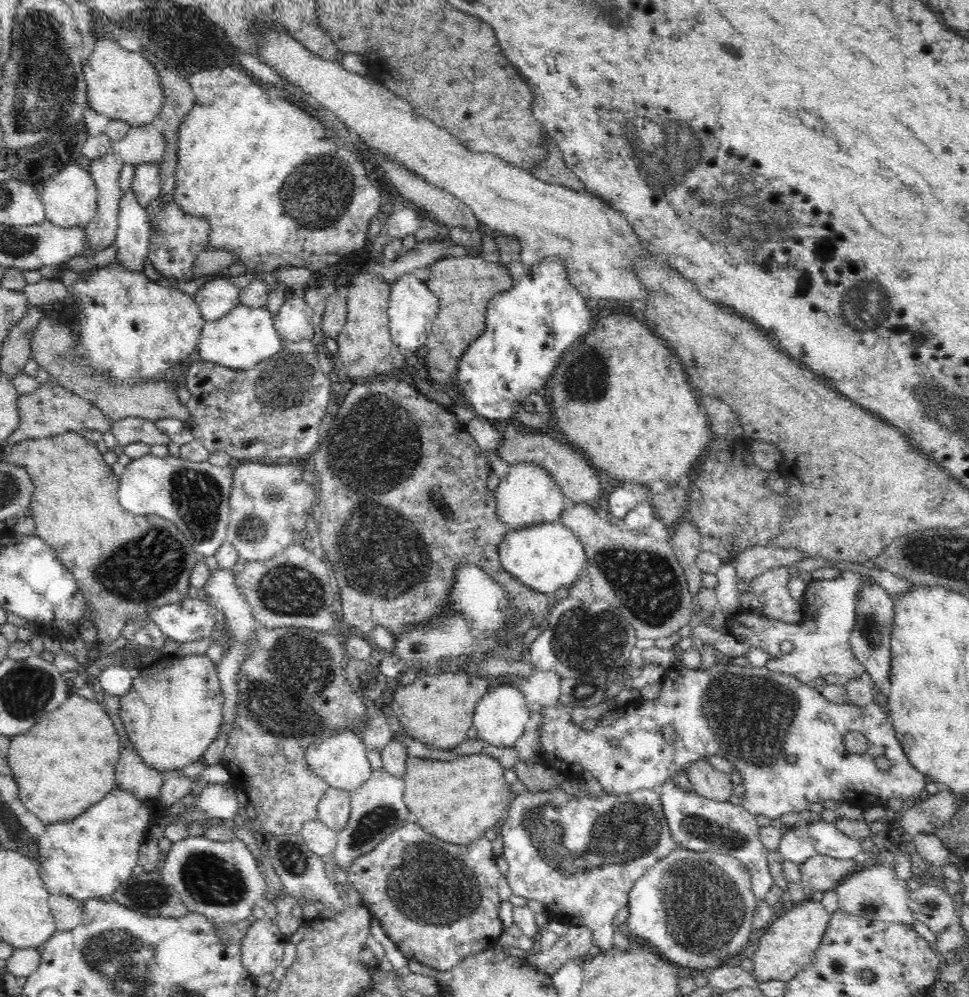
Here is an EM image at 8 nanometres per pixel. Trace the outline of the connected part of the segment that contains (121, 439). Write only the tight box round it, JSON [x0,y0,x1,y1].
[109,417,171,447]

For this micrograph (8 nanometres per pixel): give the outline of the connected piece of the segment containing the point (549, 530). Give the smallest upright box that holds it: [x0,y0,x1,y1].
[498,522,588,597]

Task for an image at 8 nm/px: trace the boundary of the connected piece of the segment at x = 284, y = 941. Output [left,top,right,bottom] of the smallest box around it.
[241,920,290,977]

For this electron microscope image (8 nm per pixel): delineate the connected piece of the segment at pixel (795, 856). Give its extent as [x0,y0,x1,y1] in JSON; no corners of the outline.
[778,824,818,866]

